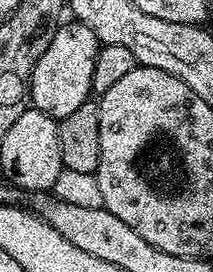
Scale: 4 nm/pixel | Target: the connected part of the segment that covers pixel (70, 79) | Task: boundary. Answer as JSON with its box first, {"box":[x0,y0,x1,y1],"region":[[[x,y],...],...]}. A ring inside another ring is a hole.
{"box":[31,21,101,121],"region":[[[75,21],[61,22],[50,45],[46,45],[46,53],[38,57],[38,65],[34,65],[32,70],[31,106],[37,111],[46,113],[51,119],[59,121],[70,117],[70,113],[74,113],[78,105],[89,102],[92,95],[94,57],[98,57],[101,46],[93,31],[86,29],[86,25]]]}

